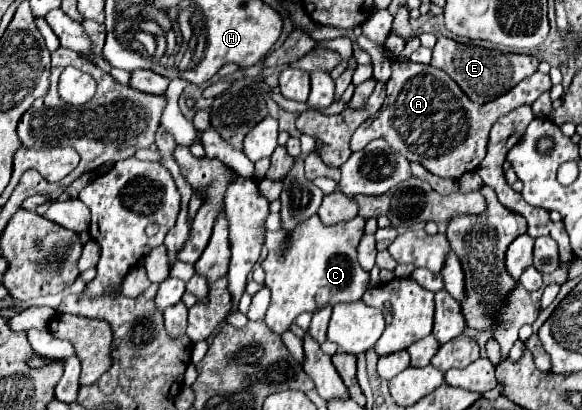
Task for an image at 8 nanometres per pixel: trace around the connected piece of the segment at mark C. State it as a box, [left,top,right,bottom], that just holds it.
[262,214,370,334]

